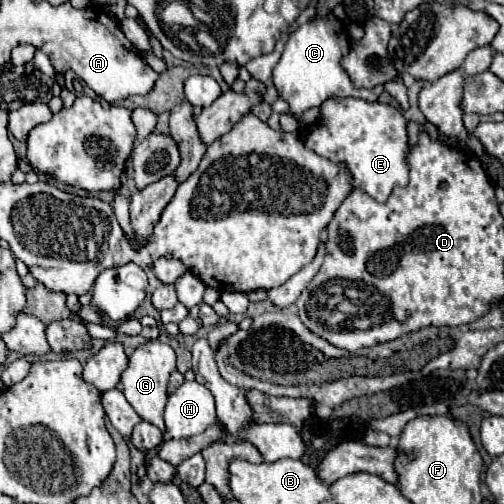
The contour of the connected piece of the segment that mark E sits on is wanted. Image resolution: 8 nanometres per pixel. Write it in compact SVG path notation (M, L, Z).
M343 98L343 100L327 100L321 106L321 120L311 126L309 132L301 134L301 140L307 148L315 150L319 156L325 156L333 162L345 162L353 174L353 186L367 192L379 202L385 202L395 186L407 184L407 128L403 114L389 104L383 102L365 102L357 98Z

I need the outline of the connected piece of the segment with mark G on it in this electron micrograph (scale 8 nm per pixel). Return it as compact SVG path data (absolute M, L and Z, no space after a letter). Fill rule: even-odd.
M153 340L153 342L145 342L133 350L133 354L129 356L129 366L121 376L123 394L129 400L129 404L135 408L135 412L143 420L155 424L161 430L163 430L163 410L167 404L167 380L173 370L175 370L173 348L169 344Z

